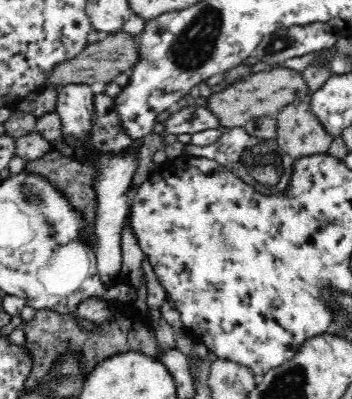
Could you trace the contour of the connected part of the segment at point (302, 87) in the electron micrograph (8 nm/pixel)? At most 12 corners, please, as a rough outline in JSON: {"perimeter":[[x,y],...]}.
{"perimeter":[[302,72],[248,74],[206,107],[224,130],[276,117],[311,93]]}

